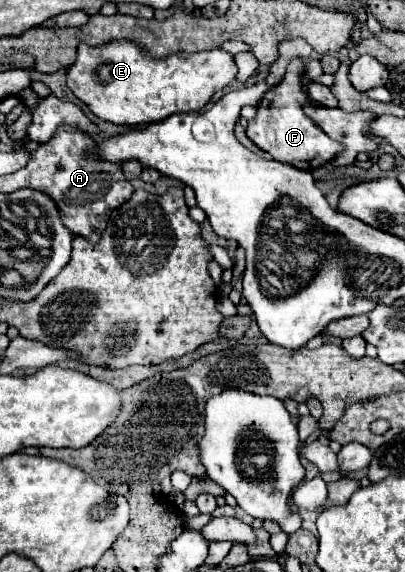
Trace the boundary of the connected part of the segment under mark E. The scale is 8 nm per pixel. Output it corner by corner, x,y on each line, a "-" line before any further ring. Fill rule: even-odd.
110,42
108,46
78,46
78,58
68,68
68,88
82,100
98,118
112,124
152,124
176,112
202,110
214,92
222,90
236,78
232,54
222,48
196,52
190,56
174,54
158,60
146,54
134,42

